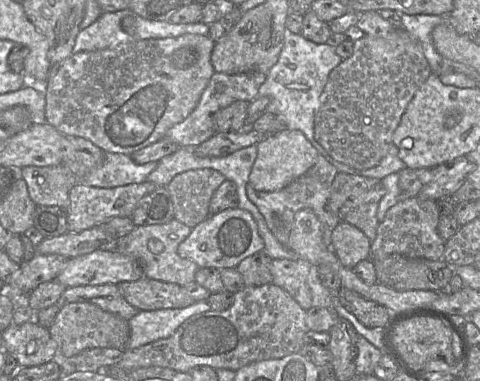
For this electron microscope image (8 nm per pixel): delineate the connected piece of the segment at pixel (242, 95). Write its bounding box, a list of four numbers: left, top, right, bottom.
[163,72,267,147]

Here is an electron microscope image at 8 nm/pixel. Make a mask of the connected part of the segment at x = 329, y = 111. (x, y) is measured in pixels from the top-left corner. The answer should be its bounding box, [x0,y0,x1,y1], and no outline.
[314,27,432,170]

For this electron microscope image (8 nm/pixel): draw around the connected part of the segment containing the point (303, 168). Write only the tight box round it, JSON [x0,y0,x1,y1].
[249,130,317,192]

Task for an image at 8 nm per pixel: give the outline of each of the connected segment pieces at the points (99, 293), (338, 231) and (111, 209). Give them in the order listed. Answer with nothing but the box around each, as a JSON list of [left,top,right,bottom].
[[57,284,140,320],[331,222,371,269],[68,181,158,232]]

